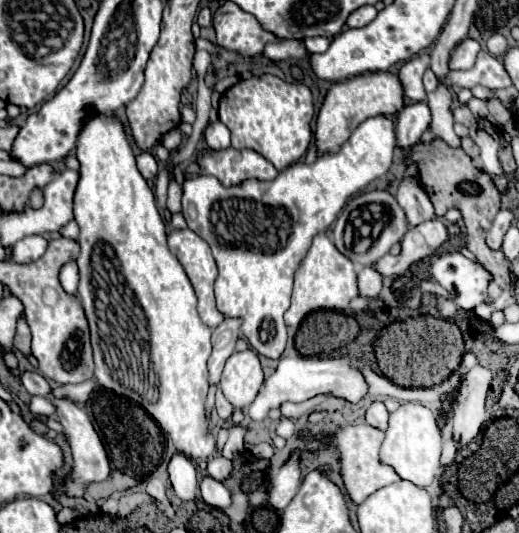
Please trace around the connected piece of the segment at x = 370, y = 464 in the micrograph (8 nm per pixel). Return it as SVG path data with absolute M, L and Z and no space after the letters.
M367 423L365 425L349 425L345 429L339 429L335 433L329 433L325 437L321 437L321 439L317 439L317 435L311 433L311 431L301 431L299 437L307 441L305 443L307 451L319 451L319 449L325 449L325 447L329 447L337 441L335 445L339 449L341 477L343 477L343 483L345 483L345 491L355 505L365 501L365 497L369 497L377 489L381 489L385 485L391 485L393 481L399 479L397 473L391 467L385 467L379 461L379 447L381 447L381 441L383 441L383 431L379 431L379 429L375 429Z

